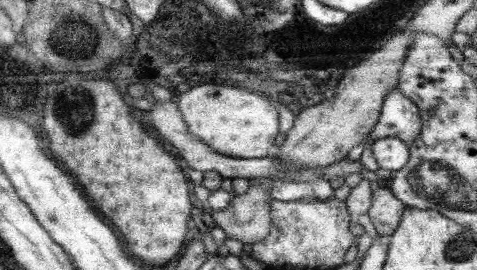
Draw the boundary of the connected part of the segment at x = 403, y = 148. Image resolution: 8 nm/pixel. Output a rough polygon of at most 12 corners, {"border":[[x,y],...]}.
{"border":[[401,138],[373,141],[379,168],[396,172],[411,159]]}

